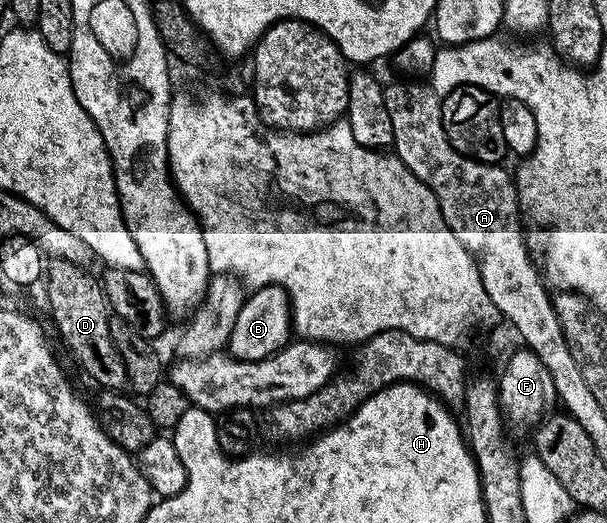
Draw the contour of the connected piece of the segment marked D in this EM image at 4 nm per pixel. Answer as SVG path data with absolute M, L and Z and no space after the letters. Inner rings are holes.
M51 259L48 264L46 300L50 303L50 316L62 344L70 351L78 368L102 390L122 390L127 387L126 367L110 337L112 315L101 283L86 273L87 269L71 260ZM50 276L50 281L49 280Z

